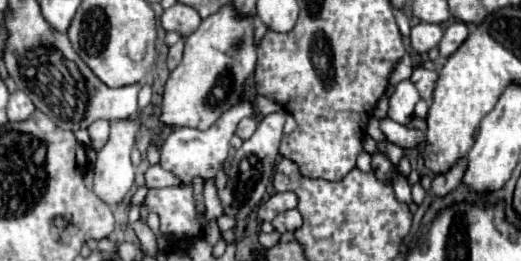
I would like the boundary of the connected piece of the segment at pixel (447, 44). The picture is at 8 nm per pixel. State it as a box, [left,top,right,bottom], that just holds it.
[438,23,468,57]

